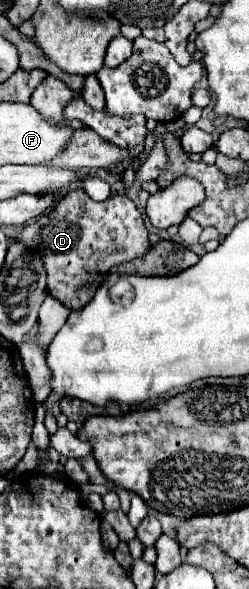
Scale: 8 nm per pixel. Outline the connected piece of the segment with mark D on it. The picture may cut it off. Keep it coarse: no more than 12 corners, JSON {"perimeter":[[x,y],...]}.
{"perimeter":[[68,192],[16,240],[48,292],[82,310],[114,266],[150,250],[128,196]]}

